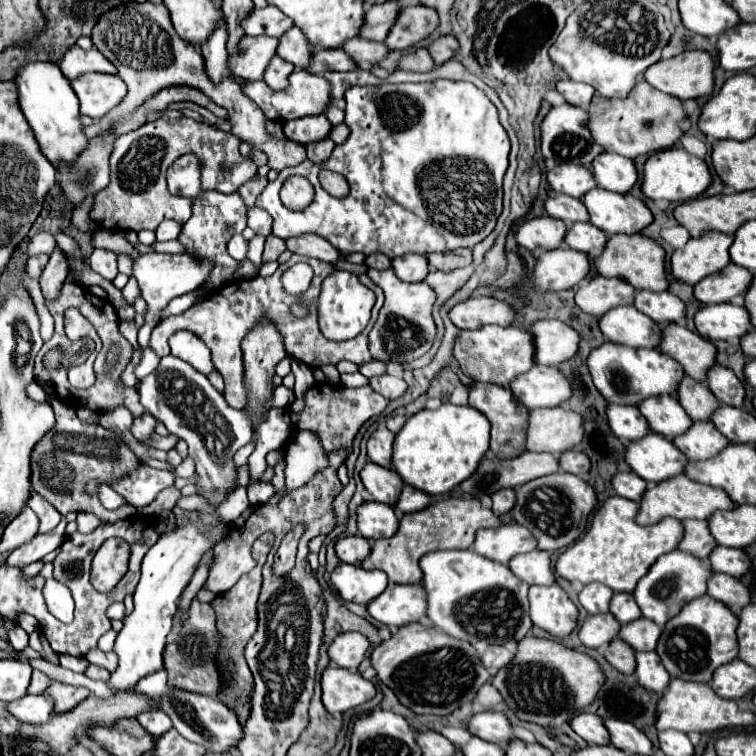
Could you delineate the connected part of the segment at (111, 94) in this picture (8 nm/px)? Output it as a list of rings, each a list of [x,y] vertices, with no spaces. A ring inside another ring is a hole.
[[[91,72],[73,80],[71,88],[75,90],[81,102],[81,114],[91,116],[93,120],[99,120],[101,116],[105,116],[127,94],[127,86],[117,74],[113,76],[113,74]]]

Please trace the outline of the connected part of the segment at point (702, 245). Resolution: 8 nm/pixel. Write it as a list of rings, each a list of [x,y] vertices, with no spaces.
[[[709,232],[701,238],[691,238],[683,248],[671,256],[671,272],[677,280],[695,286],[699,280],[721,272],[729,260],[729,246],[733,236]]]

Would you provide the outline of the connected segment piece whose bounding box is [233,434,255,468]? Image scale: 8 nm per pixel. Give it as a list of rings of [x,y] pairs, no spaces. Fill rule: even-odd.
[[[253,434],[253,440],[251,440],[251,442],[249,442],[247,445],[245,445],[239,451],[237,451],[235,456],[233,457],[233,461],[236,468],[239,468],[247,464],[248,461],[247,458],[251,455],[252,450],[254,451],[254,448],[255,448],[255,434]]]

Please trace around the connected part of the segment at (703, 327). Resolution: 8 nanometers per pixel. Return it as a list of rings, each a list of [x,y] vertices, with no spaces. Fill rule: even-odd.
[[[715,304],[705,306],[695,314],[695,326],[707,340],[731,340],[749,332],[751,320],[745,306]]]

